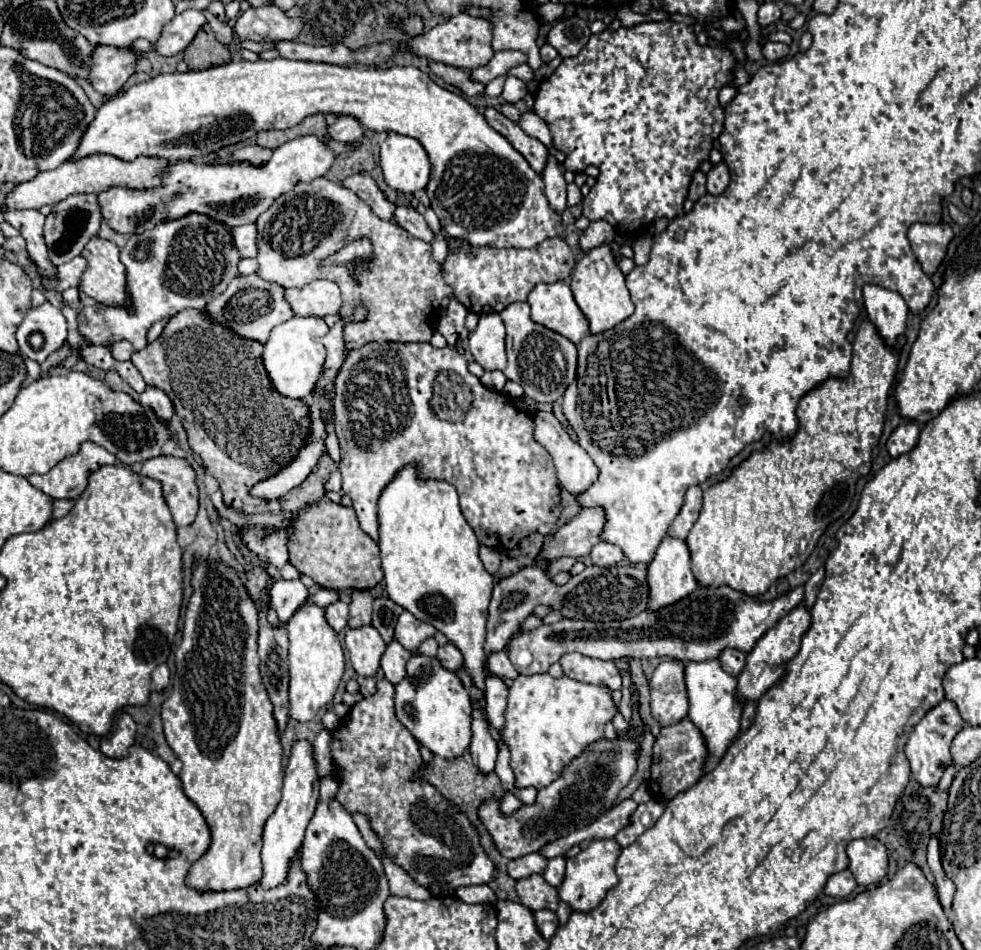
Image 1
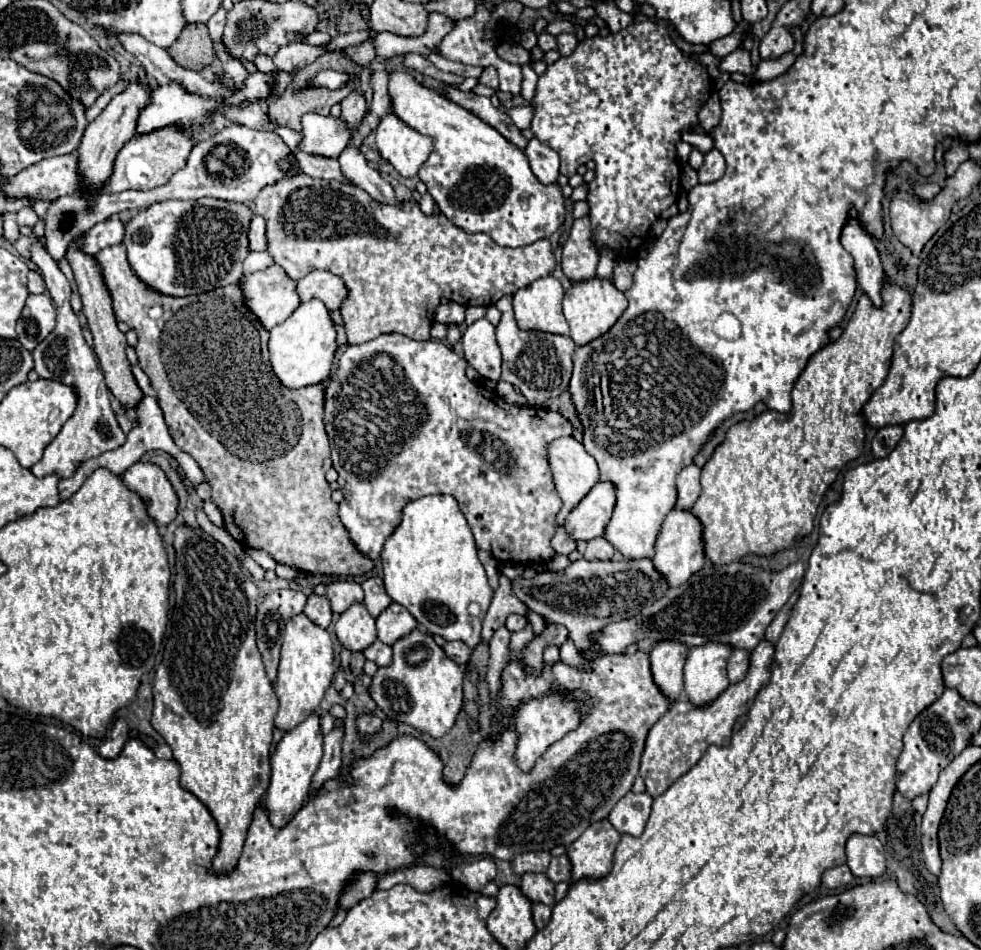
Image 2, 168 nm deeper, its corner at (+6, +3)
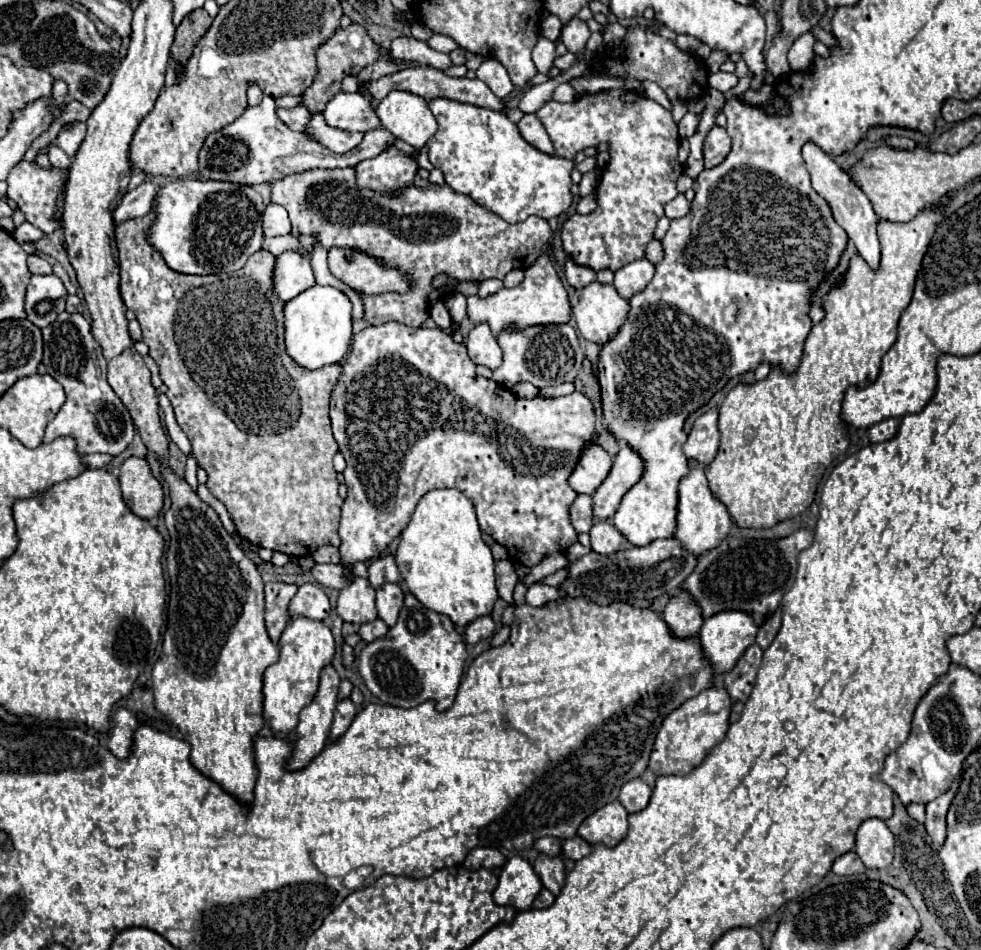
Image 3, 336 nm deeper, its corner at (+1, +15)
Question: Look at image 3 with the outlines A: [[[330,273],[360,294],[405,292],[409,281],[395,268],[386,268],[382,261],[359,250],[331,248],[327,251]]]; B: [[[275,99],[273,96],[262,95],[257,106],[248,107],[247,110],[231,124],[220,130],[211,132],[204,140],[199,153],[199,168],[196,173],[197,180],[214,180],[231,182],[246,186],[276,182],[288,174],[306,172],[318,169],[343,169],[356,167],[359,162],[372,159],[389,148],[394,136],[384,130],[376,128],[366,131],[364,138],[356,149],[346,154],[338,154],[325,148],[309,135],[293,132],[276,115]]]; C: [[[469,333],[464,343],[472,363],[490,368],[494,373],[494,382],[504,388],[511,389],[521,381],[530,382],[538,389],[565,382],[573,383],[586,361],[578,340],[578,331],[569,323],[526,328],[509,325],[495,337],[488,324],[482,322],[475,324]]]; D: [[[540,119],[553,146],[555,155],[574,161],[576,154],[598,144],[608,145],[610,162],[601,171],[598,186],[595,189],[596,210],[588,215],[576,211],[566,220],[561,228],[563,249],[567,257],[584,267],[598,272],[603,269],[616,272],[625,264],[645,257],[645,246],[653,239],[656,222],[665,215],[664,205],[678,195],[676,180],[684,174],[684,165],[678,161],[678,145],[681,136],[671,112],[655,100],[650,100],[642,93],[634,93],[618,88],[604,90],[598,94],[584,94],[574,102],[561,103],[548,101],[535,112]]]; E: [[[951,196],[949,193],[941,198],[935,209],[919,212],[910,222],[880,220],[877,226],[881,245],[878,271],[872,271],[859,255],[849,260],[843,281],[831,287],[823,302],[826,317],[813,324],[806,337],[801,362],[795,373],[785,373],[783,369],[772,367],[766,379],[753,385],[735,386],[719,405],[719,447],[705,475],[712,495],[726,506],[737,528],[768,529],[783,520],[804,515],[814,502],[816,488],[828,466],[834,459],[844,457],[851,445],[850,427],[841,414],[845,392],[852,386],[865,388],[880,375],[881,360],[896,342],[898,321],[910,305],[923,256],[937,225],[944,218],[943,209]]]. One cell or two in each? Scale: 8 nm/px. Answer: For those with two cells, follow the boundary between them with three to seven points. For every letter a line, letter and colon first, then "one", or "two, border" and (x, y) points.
A: one
B: one
C: two, border (497, 337), (502, 360), (500, 365), (493, 371)
D: one
E: one

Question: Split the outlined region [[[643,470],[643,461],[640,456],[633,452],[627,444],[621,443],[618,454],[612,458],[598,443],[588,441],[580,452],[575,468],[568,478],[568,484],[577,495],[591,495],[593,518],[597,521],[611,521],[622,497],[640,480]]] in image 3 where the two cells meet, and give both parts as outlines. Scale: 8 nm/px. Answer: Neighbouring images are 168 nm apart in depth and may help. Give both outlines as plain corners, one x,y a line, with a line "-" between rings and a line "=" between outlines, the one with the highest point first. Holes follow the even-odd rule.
588,441
580,452
578,461
568,478
568,484
576,494
591,495
610,473
612,457
594,441
=
621,443
618,454
612,459
610,473
591,494
592,514
597,521
611,521
622,497
640,480
644,470
640,456
627,444

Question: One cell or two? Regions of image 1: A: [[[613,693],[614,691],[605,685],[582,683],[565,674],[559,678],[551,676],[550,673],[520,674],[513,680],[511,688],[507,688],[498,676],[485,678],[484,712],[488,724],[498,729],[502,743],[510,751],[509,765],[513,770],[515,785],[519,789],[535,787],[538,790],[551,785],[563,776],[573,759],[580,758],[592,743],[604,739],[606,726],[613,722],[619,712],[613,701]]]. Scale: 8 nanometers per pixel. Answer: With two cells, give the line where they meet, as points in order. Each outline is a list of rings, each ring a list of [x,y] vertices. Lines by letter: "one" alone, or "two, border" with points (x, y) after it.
A: two, border (509, 688), (503, 712), (503, 724), (500, 731)

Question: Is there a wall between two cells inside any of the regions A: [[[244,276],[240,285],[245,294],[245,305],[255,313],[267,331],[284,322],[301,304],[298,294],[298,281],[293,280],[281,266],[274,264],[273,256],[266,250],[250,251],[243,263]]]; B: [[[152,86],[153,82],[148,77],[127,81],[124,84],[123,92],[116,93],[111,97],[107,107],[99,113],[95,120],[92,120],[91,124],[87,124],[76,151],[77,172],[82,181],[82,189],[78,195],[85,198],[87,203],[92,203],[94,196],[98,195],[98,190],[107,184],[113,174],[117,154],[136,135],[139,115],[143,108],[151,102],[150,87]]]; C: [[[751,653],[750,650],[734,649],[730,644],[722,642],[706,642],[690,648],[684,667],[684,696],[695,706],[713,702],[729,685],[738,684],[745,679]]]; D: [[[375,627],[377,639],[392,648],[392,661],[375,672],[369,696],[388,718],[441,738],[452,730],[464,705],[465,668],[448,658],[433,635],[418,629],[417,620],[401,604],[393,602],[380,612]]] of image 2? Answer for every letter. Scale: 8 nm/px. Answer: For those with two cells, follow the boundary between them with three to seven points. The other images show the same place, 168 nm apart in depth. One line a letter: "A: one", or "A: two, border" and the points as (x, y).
A: two, border (273, 264), (258, 270), (244, 275)
B: one
C: two, border (733, 648), (726, 662), (726, 672), (730, 684)
D: two, border (417, 627), (400, 636), (389, 646)

